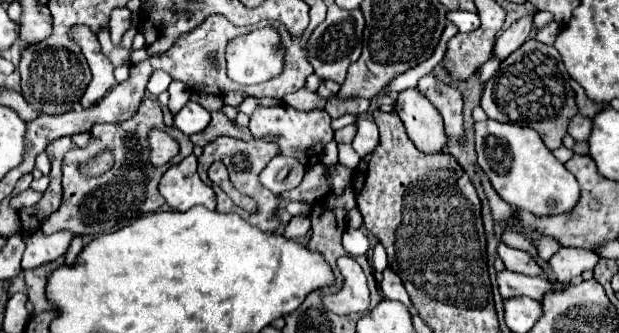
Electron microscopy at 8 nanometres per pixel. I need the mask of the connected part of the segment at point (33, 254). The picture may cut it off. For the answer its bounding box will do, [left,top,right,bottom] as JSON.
[21,230,75,270]

